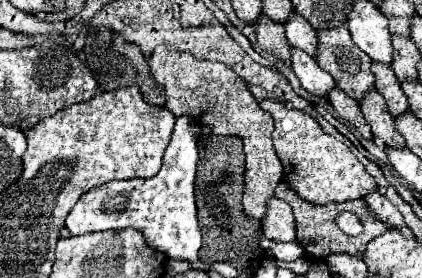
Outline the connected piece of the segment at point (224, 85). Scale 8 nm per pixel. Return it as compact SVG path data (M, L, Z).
M157 46L149 58L151 74L153 78L163 84L167 102L165 106L175 114L187 114L193 120L199 120L201 126L211 126L213 134L221 136L241 136L245 144L245 160L247 170L244 173L245 189L243 192L243 210L247 216L255 220L263 220L267 214L267 202L271 200L271 194L277 186L277 182L283 178L283 166L275 154L271 132L273 132L273 118L263 112L249 92L243 78L239 78L233 68L195 58L193 54L173 50L169 46Z

